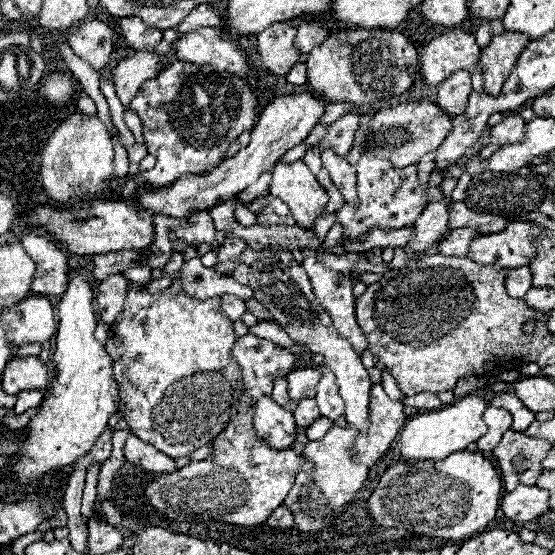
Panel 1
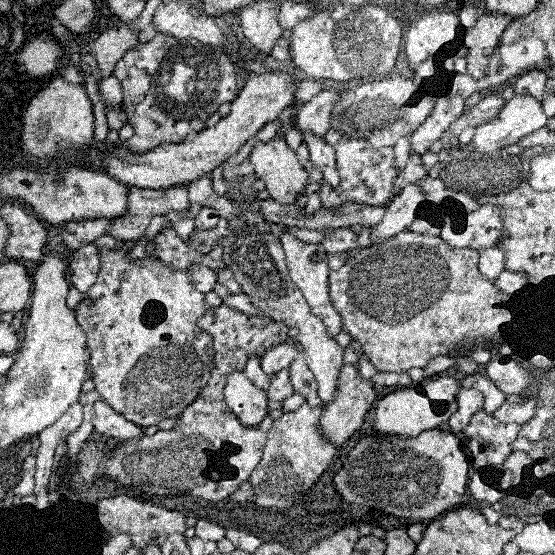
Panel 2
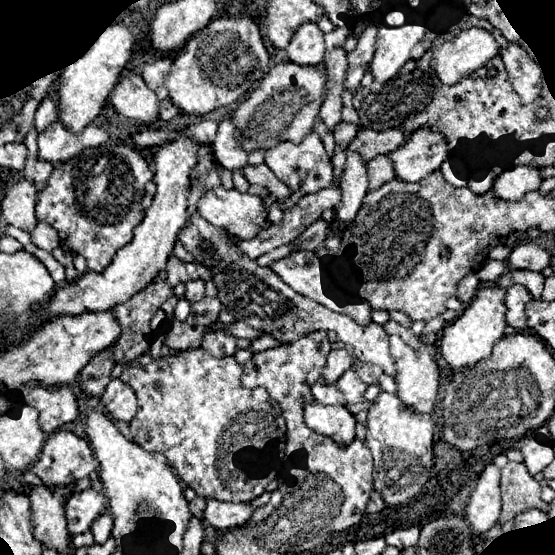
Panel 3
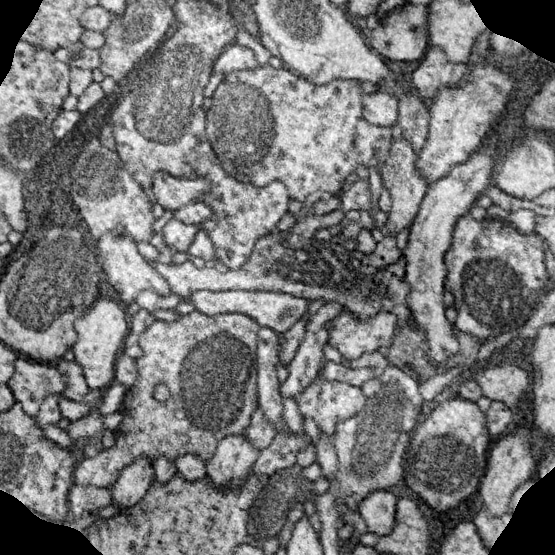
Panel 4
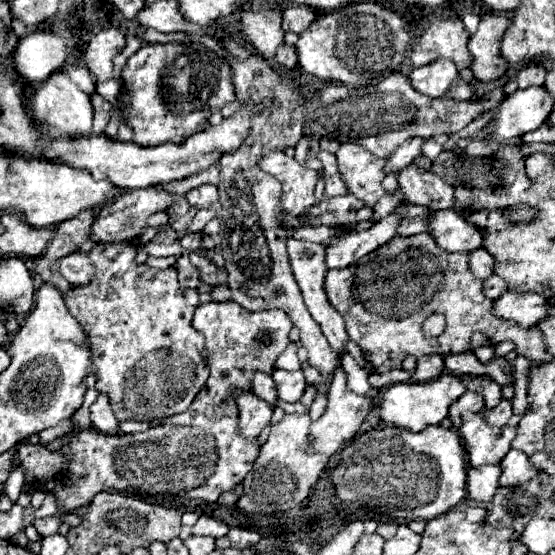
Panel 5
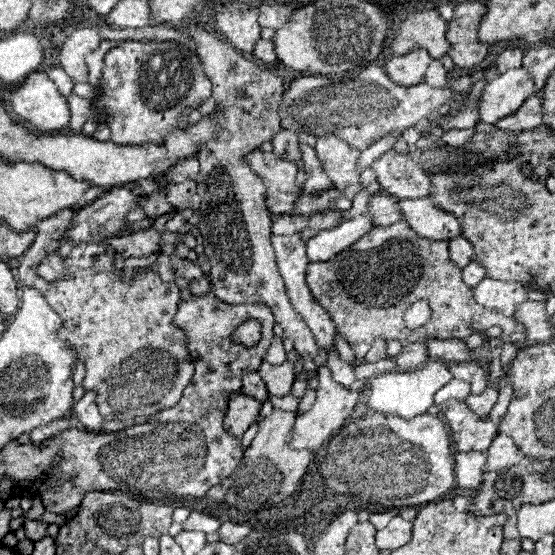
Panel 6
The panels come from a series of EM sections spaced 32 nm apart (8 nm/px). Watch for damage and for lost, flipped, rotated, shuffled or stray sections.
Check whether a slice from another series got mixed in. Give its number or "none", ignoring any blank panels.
none

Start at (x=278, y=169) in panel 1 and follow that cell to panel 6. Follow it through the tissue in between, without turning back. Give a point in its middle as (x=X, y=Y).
(x=279, y=174)

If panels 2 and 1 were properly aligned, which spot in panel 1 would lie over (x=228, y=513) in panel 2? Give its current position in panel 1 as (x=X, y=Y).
(x=261, y=540)

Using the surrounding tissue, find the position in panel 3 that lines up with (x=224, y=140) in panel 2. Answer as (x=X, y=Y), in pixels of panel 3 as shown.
(x=167, y=215)

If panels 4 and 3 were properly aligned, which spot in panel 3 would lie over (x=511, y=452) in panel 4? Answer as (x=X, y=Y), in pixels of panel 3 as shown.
(x=163, y=37)

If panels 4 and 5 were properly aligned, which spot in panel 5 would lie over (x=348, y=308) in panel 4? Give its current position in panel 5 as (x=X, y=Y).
(x=270, y=201)

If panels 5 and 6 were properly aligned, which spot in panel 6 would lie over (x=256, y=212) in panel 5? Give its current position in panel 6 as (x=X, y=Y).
(x=237, y=207)

